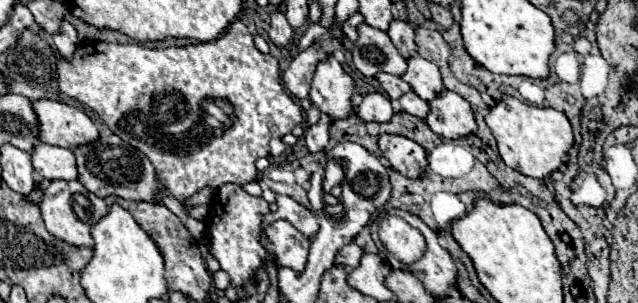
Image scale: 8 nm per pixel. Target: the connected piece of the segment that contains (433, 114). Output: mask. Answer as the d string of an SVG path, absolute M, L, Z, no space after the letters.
M444 90L428 104L430 112L424 120L434 134L442 138L460 138L476 132L476 122L472 120L472 108L462 96Z

